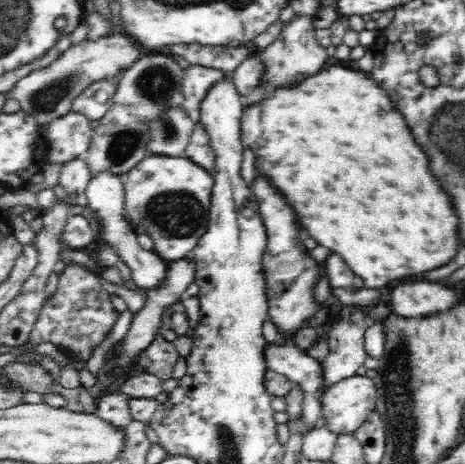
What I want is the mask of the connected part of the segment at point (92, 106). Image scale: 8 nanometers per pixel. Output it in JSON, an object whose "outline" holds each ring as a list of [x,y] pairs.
{"outline":[[[101,81],[90,84],[87,90],[81,92],[73,102],[72,112],[79,112],[87,118],[99,120],[113,105],[116,92],[115,83]]]}

